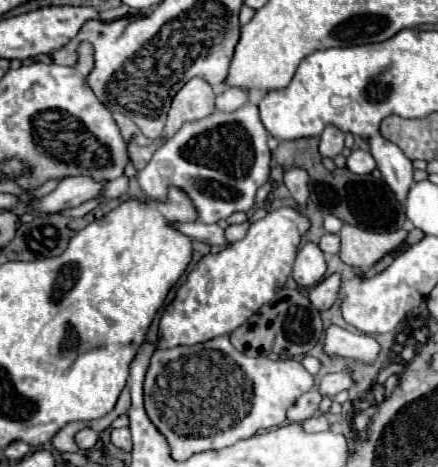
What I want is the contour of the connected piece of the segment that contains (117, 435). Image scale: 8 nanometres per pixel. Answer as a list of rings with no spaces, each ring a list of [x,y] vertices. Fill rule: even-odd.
[[[112,429],[110,441],[122,449],[122,451],[132,451],[132,439],[130,439],[130,429]]]

